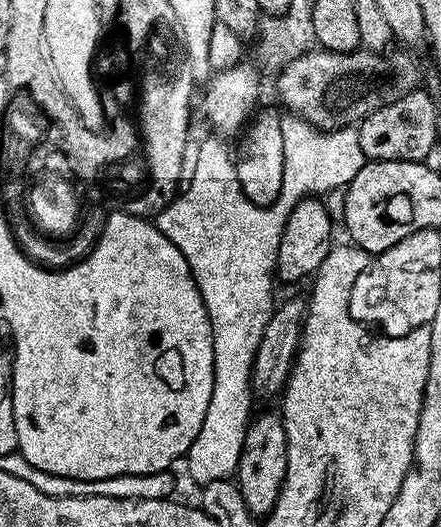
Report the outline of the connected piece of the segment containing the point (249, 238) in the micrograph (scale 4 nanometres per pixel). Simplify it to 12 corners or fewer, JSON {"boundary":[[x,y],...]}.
{"boundary":[[218,135],[154,219],[211,321],[214,391],[184,461],[237,472],[293,206],[251,203]]}

